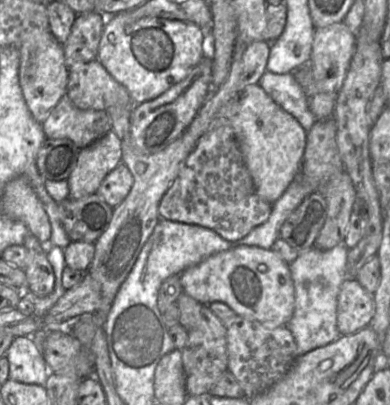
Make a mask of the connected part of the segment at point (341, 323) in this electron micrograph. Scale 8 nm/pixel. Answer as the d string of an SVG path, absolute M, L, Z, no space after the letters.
M354 277L344 280L337 303L337 328L341 336L370 326L374 315L372 295Z

